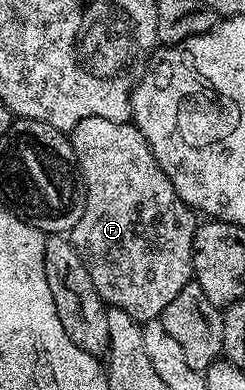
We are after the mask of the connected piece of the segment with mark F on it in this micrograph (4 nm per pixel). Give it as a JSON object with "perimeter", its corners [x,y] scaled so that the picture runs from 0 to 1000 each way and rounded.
{"perimeter":[[[363,297],[363,308],[331,308],[294,328],[282,351],[322,423],[322,454],[339,469],[339,541],[331,564],[314,564],[306,582],[282,592],[290,631],[314,646],[314,656],[331,656],[363,697],[363,718],[380,718],[380,738],[396,738],[396,749],[420,762],[441,787],[510,800],[547,826],[571,831],[629,826],[665,808],[678,785],[706,772],[706,759],[722,759],[722,749],[739,749],[739,738],[755,738],[755,728],[784,721],[780,659],[788,656],[788,605],[804,577],[800,541],[747,521],[722,482],[706,482],[690,451],[673,451],[657,421],[641,421],[592,349],[531,310],[465,313],[461,308],[412,308],[412,297]]]}

